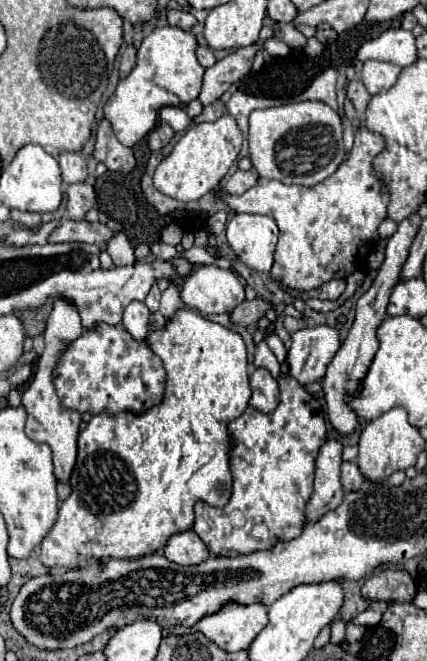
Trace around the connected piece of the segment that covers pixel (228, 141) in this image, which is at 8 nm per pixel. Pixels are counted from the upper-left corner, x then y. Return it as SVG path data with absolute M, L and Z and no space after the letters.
M223 114L215 122L193 124L189 130L177 140L171 154L159 162L153 174L153 186L175 200L199 200L201 196L209 194L215 186L219 186L221 178L229 172L231 164L237 160L241 150L241 130L237 122L229 114Z

